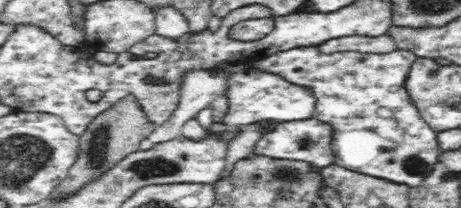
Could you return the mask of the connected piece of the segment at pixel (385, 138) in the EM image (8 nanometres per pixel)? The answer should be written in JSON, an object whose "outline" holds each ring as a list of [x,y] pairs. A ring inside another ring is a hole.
{"outline":[[[312,46],[280,51],[231,75],[223,69],[190,73],[182,86],[177,110],[147,138],[156,145],[182,136],[183,125],[188,120],[196,118],[200,111],[210,108],[216,98],[224,95],[228,107],[219,122],[228,128],[270,119],[289,122],[317,117],[334,128],[332,146],[338,165],[410,189],[421,187],[444,151],[440,149],[437,131],[426,123],[404,87],[406,75],[416,59],[416,54],[409,49],[366,54],[324,52],[321,47]]]}

